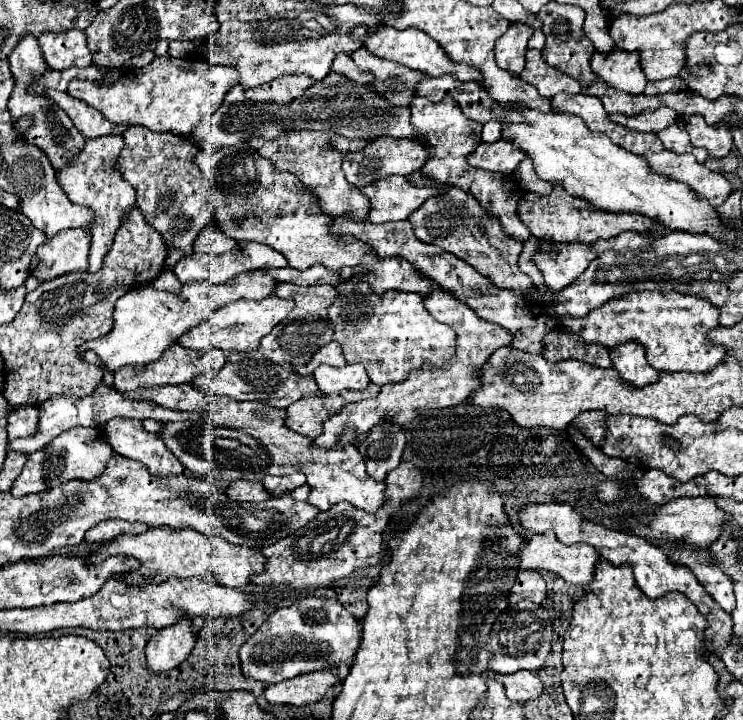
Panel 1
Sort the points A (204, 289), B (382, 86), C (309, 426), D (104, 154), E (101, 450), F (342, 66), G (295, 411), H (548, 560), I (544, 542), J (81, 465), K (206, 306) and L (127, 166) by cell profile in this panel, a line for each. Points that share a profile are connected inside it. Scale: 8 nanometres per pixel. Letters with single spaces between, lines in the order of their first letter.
A K
B
C G
D
E J
F
H I
L

